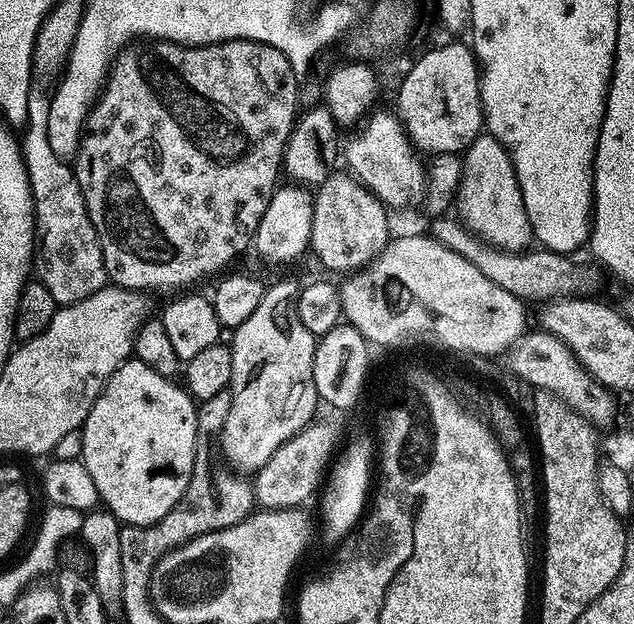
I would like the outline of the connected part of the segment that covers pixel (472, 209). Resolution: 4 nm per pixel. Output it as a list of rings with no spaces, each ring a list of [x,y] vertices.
[[[481,134],[475,142],[469,146],[464,153],[462,153],[463,164],[461,166],[460,174],[460,184],[457,186],[456,195],[454,199],[454,212],[458,217],[460,223],[468,229],[480,241],[483,241],[485,244],[494,247],[500,248],[503,252],[523,252],[533,243],[534,237],[532,235],[532,227],[530,226],[530,218],[526,218],[526,206],[522,202],[522,190],[518,186],[518,178],[514,174],[514,166],[512,165],[512,159],[508,157],[508,151],[502,146],[502,142],[498,142],[494,139],[493,136],[487,134]]]

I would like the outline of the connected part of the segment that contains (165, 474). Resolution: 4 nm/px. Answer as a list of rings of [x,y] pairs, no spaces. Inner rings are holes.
[[[135,358],[125,360],[124,365],[118,370],[114,370],[112,377],[104,383],[104,388],[98,394],[98,398],[92,404],[92,409],[88,411],[88,416],[84,420],[82,429],[84,433],[84,437],[82,438],[82,450],[84,454],[82,459],[86,470],[90,470],[90,478],[94,478],[94,486],[98,486],[98,494],[100,495],[103,507],[115,515],[118,521],[124,524],[153,524],[154,522],[158,522],[158,518],[162,518],[162,514],[166,514],[175,506],[178,498],[182,498],[182,494],[190,482],[192,473],[197,471],[198,468],[198,461],[194,454],[197,407],[197,401],[193,400],[175,379],[150,370],[150,366],[146,366],[146,362]]]

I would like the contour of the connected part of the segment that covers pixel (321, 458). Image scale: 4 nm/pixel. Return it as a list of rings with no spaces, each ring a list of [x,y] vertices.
[[[309,426],[292,436],[255,473],[254,500],[261,509],[299,508],[321,487],[322,477],[329,471],[334,456],[332,443],[336,436],[328,428]]]

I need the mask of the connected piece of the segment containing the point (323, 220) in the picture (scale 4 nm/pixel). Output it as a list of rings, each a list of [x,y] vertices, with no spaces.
[[[333,171],[315,189],[310,252],[330,271],[350,274],[369,264],[387,246],[390,212],[369,188],[365,188],[355,176],[344,172]]]

